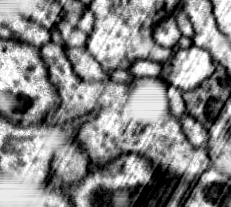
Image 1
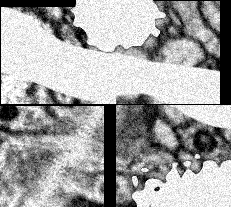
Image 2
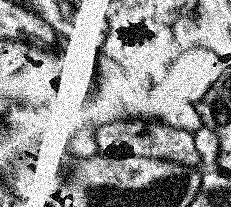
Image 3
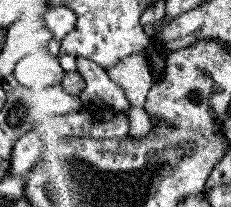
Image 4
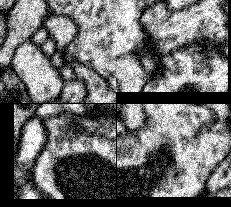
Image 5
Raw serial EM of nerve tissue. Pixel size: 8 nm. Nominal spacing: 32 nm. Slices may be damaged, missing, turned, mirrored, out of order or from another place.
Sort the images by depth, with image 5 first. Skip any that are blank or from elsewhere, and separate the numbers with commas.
5, 4, 3, 2, 1

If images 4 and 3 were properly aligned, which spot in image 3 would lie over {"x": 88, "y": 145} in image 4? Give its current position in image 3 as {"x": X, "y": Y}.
{"x": 152, "y": 161}

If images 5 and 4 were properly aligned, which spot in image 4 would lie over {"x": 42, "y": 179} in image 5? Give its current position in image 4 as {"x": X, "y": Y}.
{"x": 31, "y": 196}

